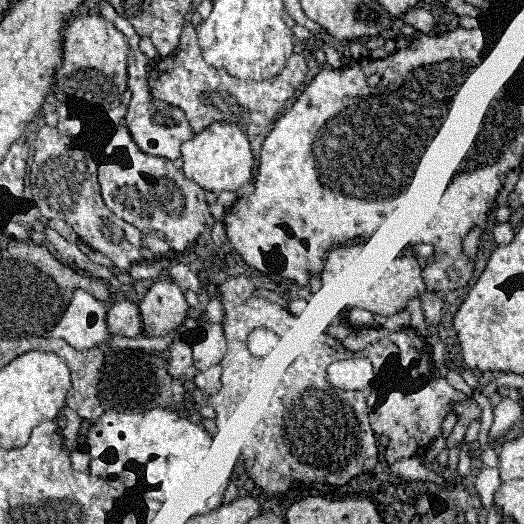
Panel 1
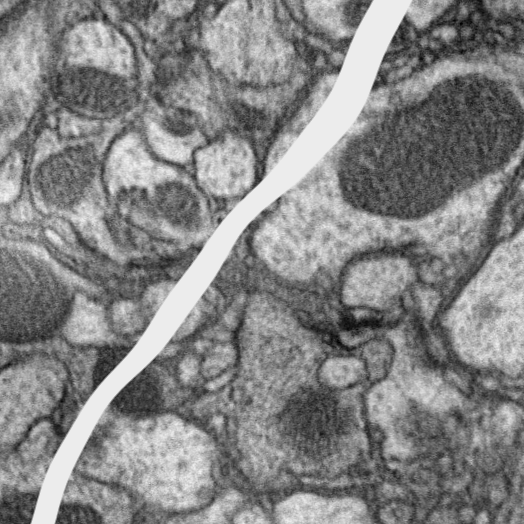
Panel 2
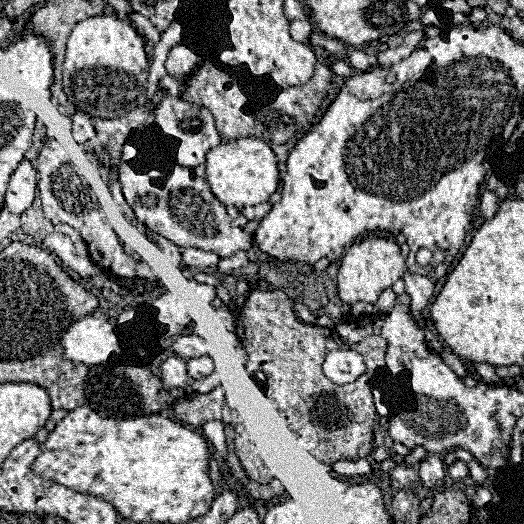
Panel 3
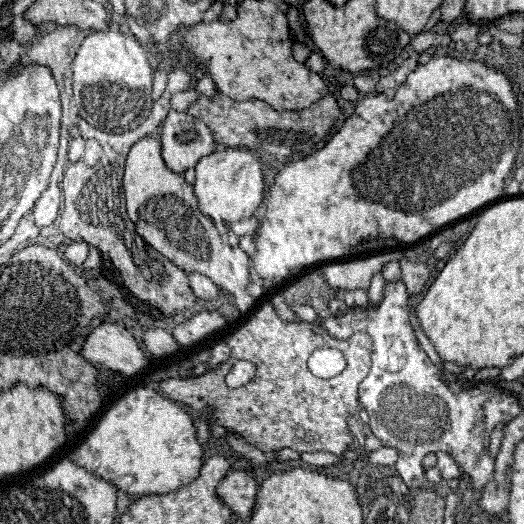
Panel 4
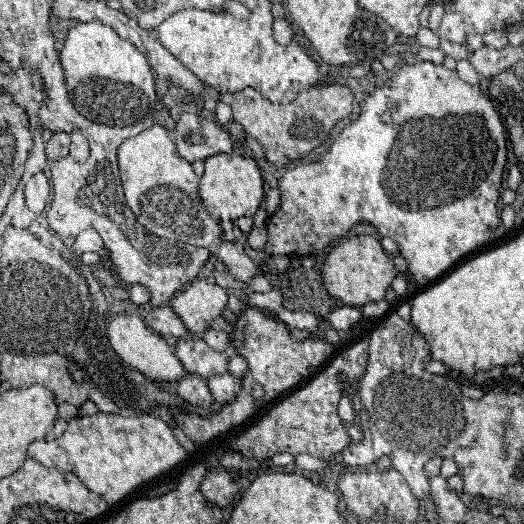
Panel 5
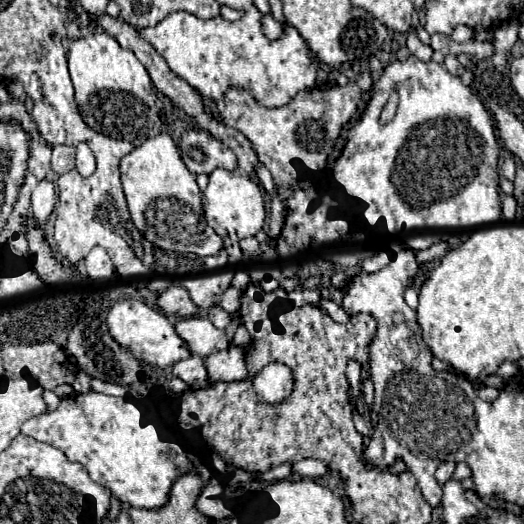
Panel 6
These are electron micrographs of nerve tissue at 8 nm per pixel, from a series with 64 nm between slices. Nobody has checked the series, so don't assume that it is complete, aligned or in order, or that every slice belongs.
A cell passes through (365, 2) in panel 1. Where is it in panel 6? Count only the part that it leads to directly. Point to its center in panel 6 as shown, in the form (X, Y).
(337, 32)

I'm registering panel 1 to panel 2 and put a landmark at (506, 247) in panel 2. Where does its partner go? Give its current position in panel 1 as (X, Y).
(508, 248)

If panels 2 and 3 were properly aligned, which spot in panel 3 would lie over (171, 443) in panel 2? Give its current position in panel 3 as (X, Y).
(164, 450)

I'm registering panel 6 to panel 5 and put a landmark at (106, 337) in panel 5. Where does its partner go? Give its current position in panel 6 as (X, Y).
(104, 324)

